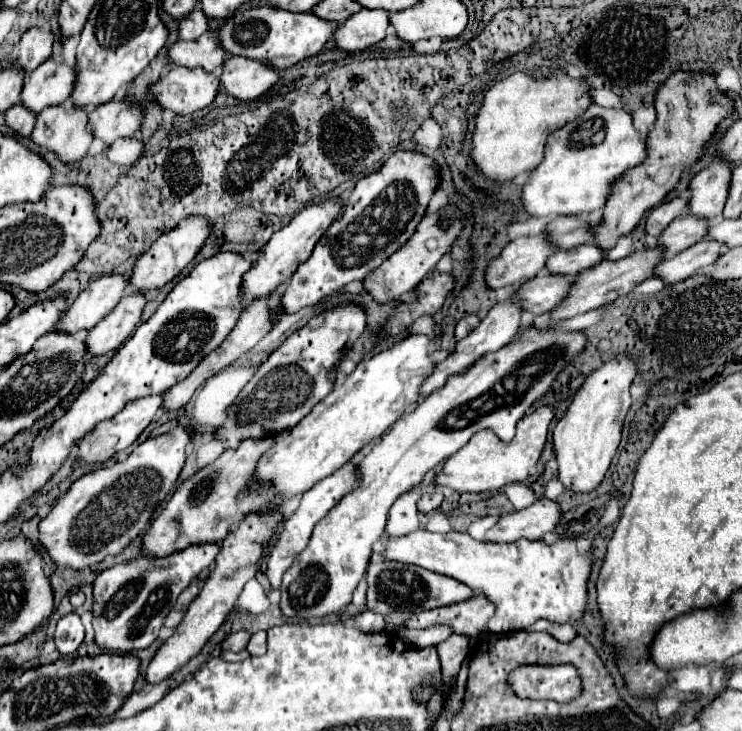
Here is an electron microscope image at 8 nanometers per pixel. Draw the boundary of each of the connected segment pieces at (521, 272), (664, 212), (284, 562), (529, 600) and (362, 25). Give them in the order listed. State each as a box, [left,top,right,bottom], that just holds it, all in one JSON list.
[[486,235,554,289],[646,197,688,237],[266,461,360,589],[384,531,590,633],[334,9,390,51]]

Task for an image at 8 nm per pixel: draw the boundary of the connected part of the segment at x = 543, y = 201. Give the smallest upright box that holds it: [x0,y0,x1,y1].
[522,105,646,217]

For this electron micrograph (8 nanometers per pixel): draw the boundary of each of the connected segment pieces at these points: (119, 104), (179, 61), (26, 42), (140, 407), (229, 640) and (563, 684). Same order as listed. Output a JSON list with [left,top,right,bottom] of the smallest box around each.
[[88,101,142,147],[166,33,228,73],[16,27,54,77],[76,395,162,465],[222,631,250,653],[510,665,582,703]]

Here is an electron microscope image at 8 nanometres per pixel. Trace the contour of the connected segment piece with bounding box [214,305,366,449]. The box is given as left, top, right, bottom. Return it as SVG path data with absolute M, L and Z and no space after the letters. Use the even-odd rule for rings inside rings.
M338 305L310 319L302 329L294 331L254 373L232 405L224 425L216 427L214 439L224 443L224 449L238 447L246 439L272 437L290 431L312 407L322 401L336 385L330 373L364 333L366 313L360 305ZM260 401L260 403L246 403Z

